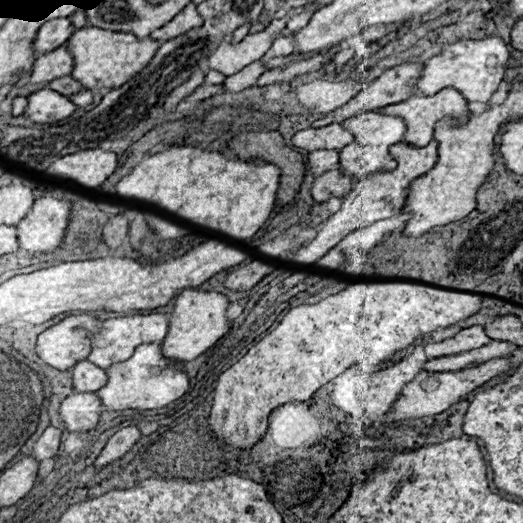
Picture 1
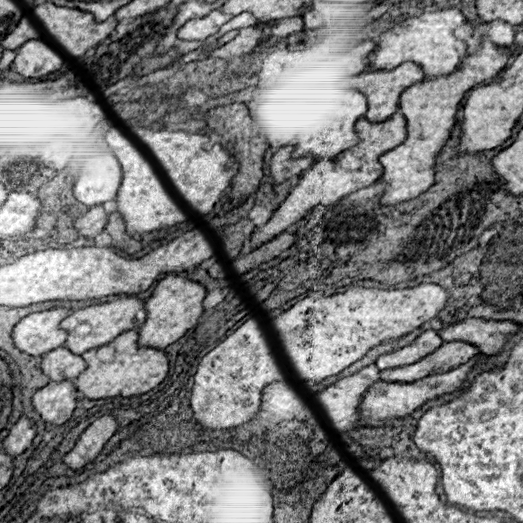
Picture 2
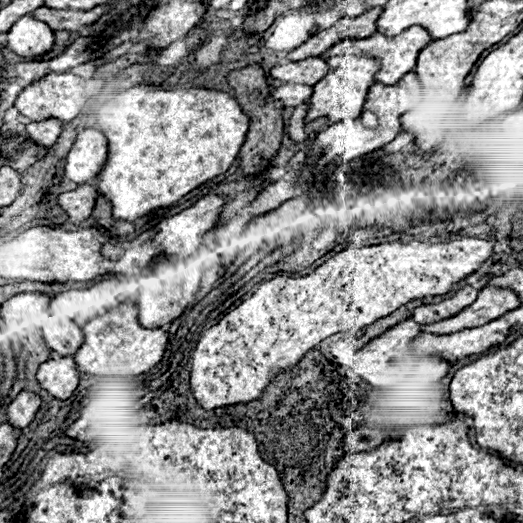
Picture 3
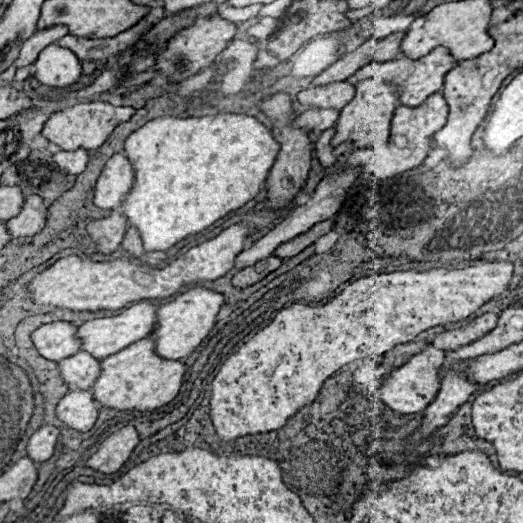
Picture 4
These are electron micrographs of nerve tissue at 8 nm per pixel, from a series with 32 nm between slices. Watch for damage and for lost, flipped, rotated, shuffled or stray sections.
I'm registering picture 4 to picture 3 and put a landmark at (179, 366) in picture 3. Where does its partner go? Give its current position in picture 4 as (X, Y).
(201, 395)

